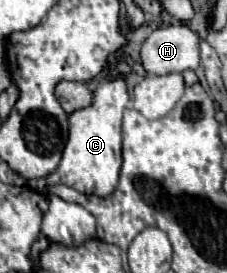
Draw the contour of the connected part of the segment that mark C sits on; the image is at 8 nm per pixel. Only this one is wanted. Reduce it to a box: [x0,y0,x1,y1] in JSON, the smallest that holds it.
[27,75,129,195]

